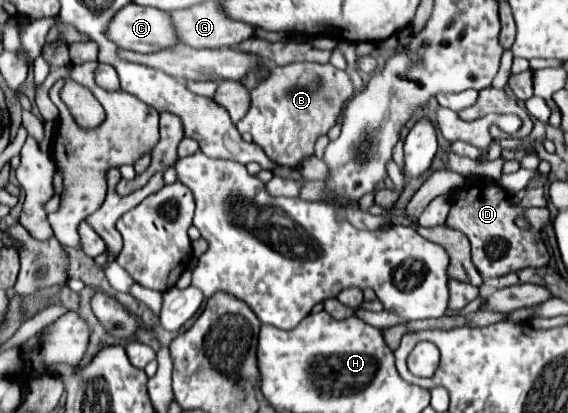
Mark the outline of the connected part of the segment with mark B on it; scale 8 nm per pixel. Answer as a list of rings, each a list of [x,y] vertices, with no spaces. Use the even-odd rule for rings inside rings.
[[[296,62],[274,66],[268,80],[250,90],[250,110],[236,126],[240,134],[248,132],[252,142],[258,144],[272,162],[294,168],[314,154],[316,138],[336,124],[352,94],[354,86],[348,74],[344,70],[336,70],[332,64]]]

